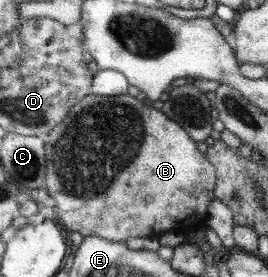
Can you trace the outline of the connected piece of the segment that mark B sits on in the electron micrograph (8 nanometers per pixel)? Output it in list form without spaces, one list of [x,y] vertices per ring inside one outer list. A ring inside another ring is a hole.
[[[86,95],[44,139],[47,177],[43,188],[55,202],[58,221],[69,231],[78,231],[83,238],[96,235],[124,242],[129,237],[158,239],[171,229],[185,227],[187,219],[198,228],[205,223],[207,206],[213,199],[213,185],[216,185],[216,171],[195,149],[189,135],[161,111],[129,95]]]

